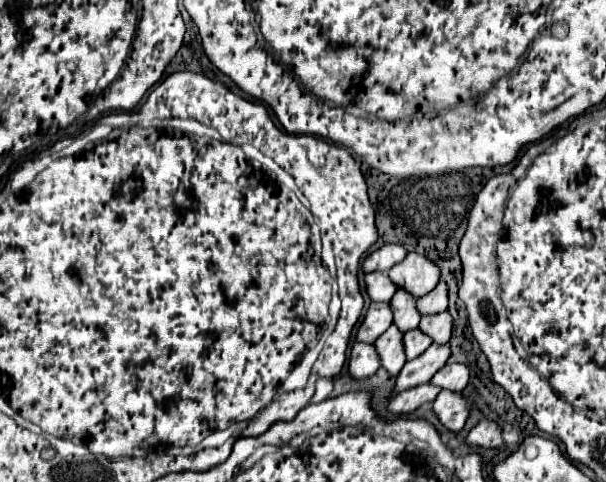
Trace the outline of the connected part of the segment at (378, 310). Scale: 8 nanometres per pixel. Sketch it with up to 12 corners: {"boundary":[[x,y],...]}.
{"boundary":[[371,303],[355,341],[373,343],[391,327],[389,303]]}

